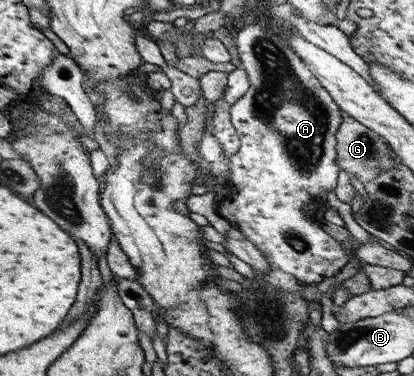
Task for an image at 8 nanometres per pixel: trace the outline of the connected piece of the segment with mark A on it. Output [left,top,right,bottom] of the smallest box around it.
[214,21,349,284]

